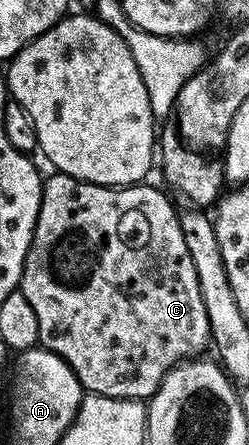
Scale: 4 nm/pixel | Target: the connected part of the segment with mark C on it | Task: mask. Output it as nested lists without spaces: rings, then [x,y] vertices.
[[[52,173],[49,179],[47,176],[43,184],[44,192],[38,209],[38,221],[34,225],[34,237],[26,253],[18,288],[26,297],[26,301],[30,301],[30,306],[38,316],[39,346],[45,351],[53,351],[54,354],[62,356],[78,377],[80,386],[85,392],[115,399],[147,401],[152,398],[158,385],[162,385],[171,367],[203,356],[207,352],[204,350],[209,350],[212,337],[210,321],[206,317],[206,305],[202,305],[202,289],[198,289],[198,273],[194,270],[194,257],[190,257],[190,249],[186,249],[177,208],[172,208],[171,201],[158,188],[148,187],[149,185],[103,187],[97,183],[87,183],[59,173]]]

